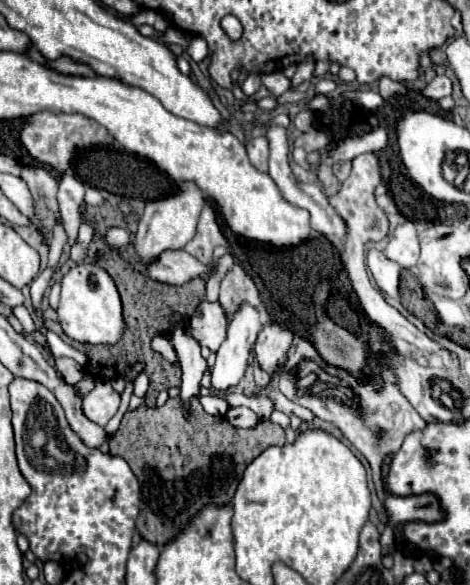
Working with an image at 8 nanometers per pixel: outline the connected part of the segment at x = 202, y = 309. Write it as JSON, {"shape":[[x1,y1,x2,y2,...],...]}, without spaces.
{"shape":[[203,299,197,305,197,311,193,313,193,317,189,319,189,325,191,325,191,333,199,341,199,345,205,345,211,351,217,351,225,339,227,317,225,317,219,301,211,303,211,301]]}

